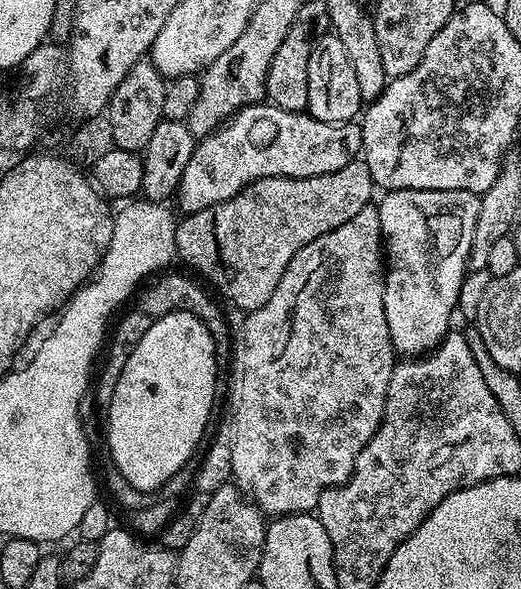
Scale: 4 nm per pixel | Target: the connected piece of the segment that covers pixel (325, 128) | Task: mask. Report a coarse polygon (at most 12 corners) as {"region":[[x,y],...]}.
{"region":[[250,105],[196,144],[184,214],[341,171],[362,124]]}

